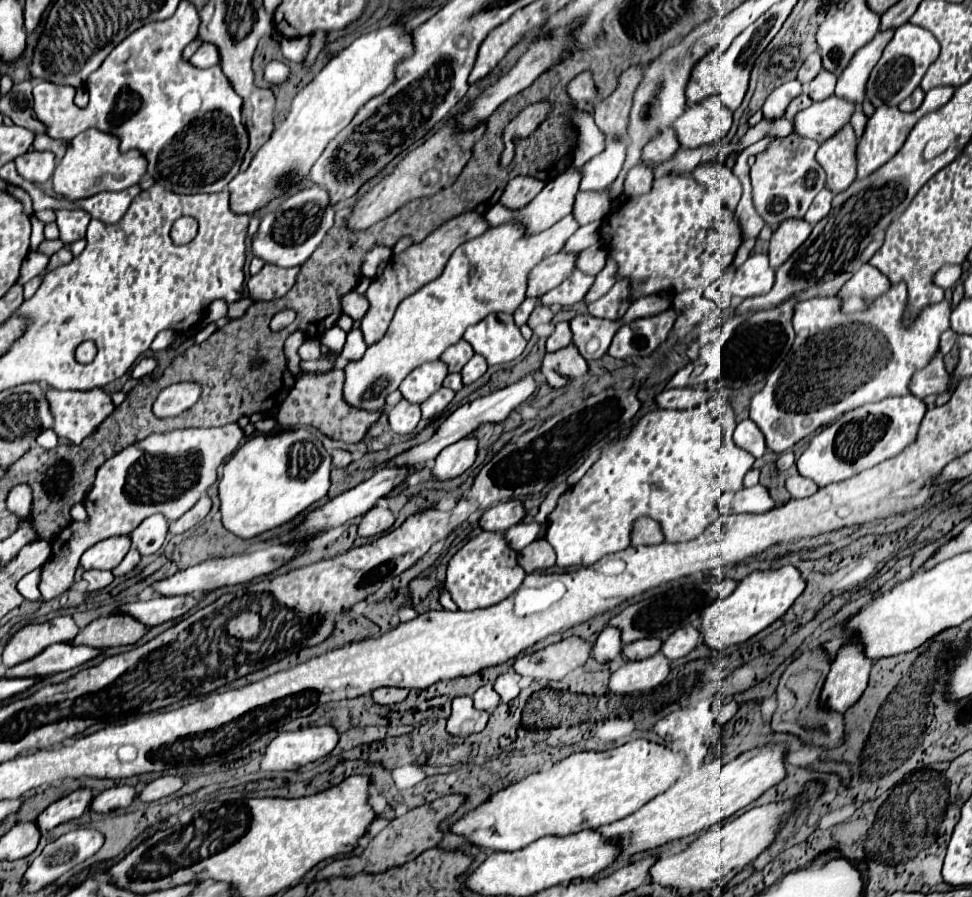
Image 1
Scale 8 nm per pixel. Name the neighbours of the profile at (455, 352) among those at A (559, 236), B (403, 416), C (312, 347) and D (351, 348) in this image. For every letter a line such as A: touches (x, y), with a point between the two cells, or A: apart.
A: touches (449, 346)
B: apart
C: apart
D: apart

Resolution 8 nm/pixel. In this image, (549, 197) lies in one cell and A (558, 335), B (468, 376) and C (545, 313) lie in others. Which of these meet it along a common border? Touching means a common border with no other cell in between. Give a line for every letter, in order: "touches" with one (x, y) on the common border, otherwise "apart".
A: apart
B: apart
C: apart

